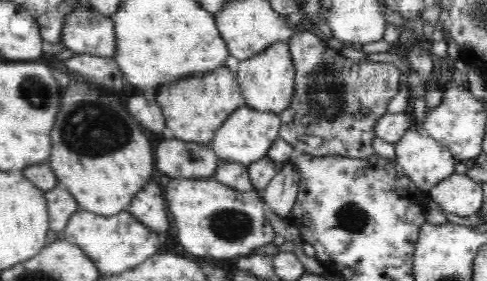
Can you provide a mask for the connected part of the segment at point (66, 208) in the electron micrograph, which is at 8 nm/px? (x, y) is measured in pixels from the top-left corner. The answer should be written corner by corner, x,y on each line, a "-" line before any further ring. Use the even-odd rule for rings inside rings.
58,187
46,191
45,199
49,211
49,229
56,233
63,231
72,213
80,209
78,202
68,191

